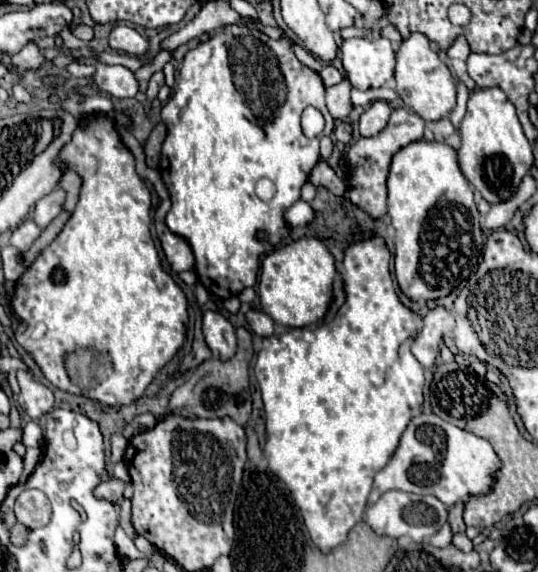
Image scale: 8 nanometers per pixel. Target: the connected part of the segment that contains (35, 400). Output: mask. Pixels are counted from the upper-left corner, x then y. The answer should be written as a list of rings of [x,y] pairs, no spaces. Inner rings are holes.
[[[17,370],[17,382],[19,382],[19,404],[21,408],[33,418],[41,418],[53,408],[53,392],[41,384],[33,370]]]

